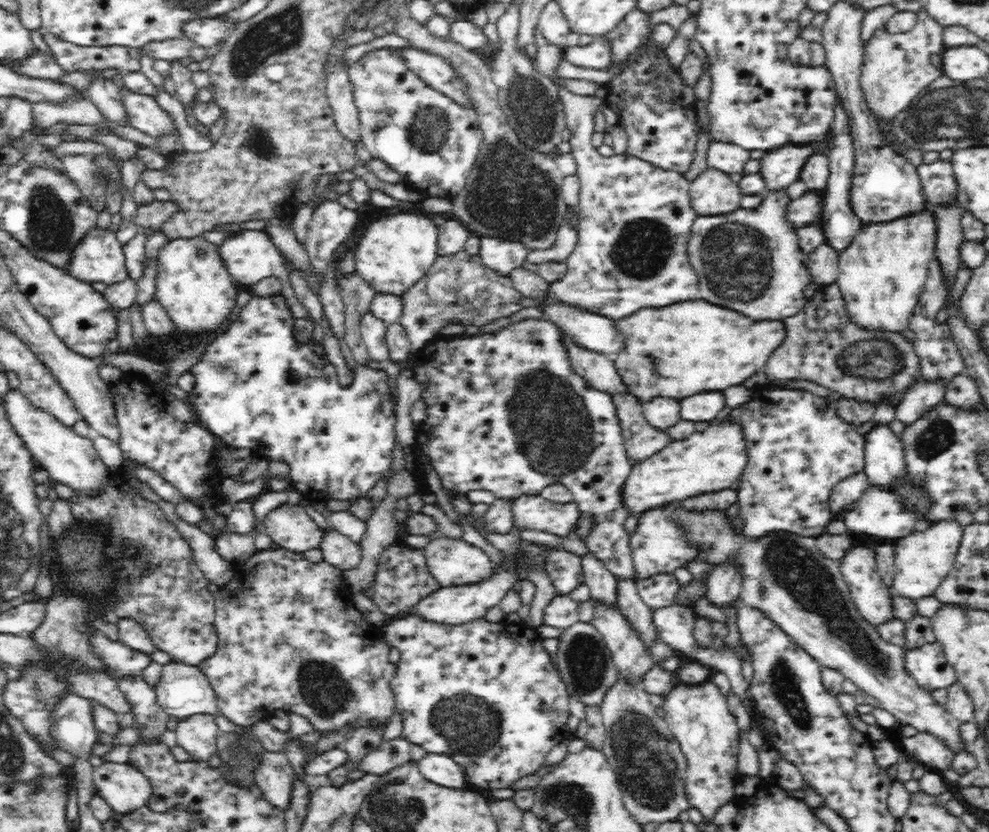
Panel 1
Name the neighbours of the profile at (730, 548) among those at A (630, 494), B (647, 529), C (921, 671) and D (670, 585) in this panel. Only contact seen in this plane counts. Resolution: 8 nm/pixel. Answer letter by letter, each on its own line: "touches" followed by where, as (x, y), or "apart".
A: touches (668, 501)
B: touches (679, 530)
C: touches (909, 674)
D: apart

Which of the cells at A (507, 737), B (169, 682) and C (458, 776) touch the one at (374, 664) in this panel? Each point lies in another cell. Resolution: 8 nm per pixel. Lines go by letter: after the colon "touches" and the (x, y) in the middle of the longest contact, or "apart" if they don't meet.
A: touches (390, 687)
B: touches (211, 687)
C: apart

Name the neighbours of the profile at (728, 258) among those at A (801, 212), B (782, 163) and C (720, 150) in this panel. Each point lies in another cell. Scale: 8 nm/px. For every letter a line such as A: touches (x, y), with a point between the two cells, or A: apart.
A: touches (784, 216)
B: touches (774, 190)
C: apart

